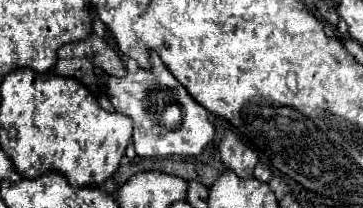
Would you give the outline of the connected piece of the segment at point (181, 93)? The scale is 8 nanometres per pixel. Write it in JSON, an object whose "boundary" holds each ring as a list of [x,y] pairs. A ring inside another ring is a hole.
{"boundary":[[[150,51],[150,69],[138,69],[126,77],[106,77],[108,83],[108,99],[116,111],[130,115],[134,125],[134,147],[136,153],[142,157],[156,157],[156,155],[200,155],[204,147],[214,139],[214,125],[208,119],[208,111],[196,103],[190,93],[174,79],[174,75],[166,69],[162,59],[156,51]],[[168,103],[178,103],[182,109],[182,123],[178,129],[166,129],[160,119]]]}

